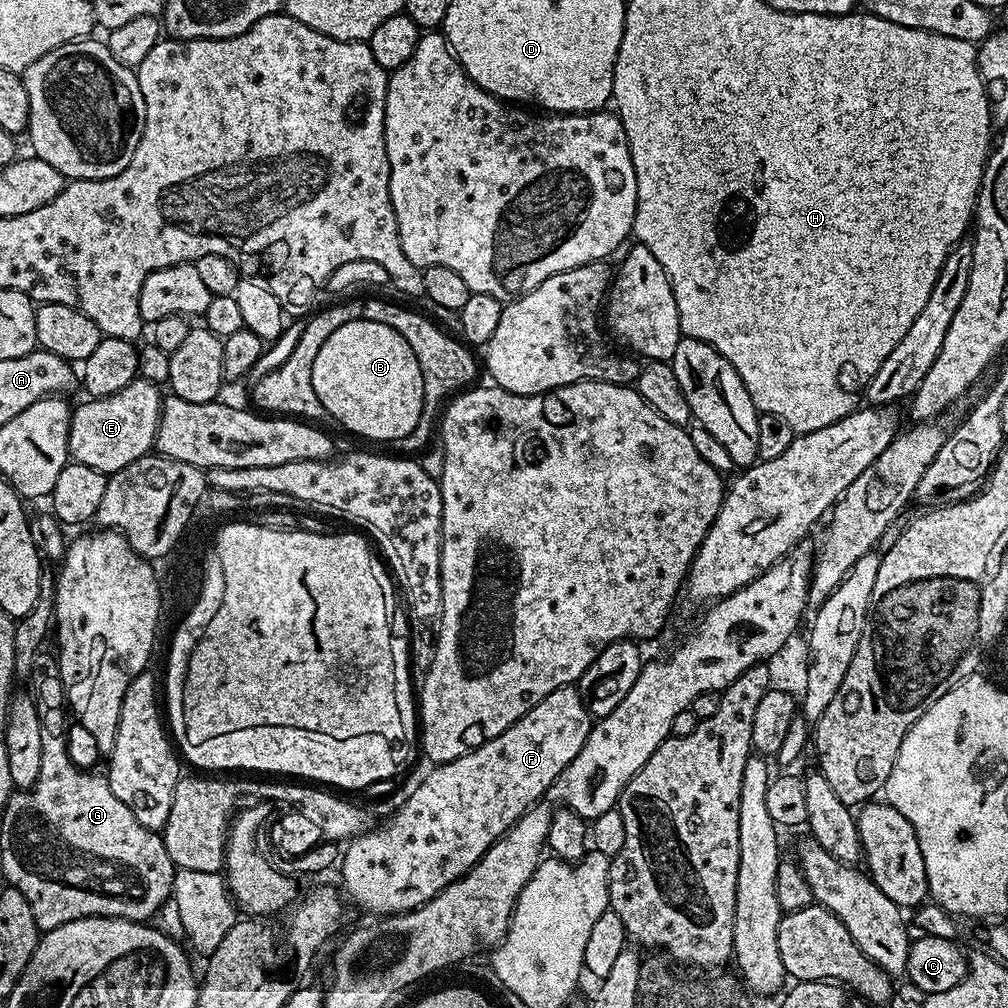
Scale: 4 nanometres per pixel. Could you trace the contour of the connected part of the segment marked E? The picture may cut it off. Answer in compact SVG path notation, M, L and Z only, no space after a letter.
M137 378L130 382L130 386L118 390L118 394L85 401L85 404L72 408L68 455L75 463L111 474L153 451L162 407L162 392L157 385Z

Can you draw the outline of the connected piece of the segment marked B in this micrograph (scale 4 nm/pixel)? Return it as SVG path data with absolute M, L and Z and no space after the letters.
M361 318L346 322L346 326L338 326L338 330L326 338L322 350L318 350L318 358L314 358L312 385L314 394L318 394L320 399L320 407L327 415L329 412L346 431L365 436L368 440L399 442L414 430L414 426L418 426L424 405L422 370L418 358L414 358L414 350L406 346L406 338L382 322Z

